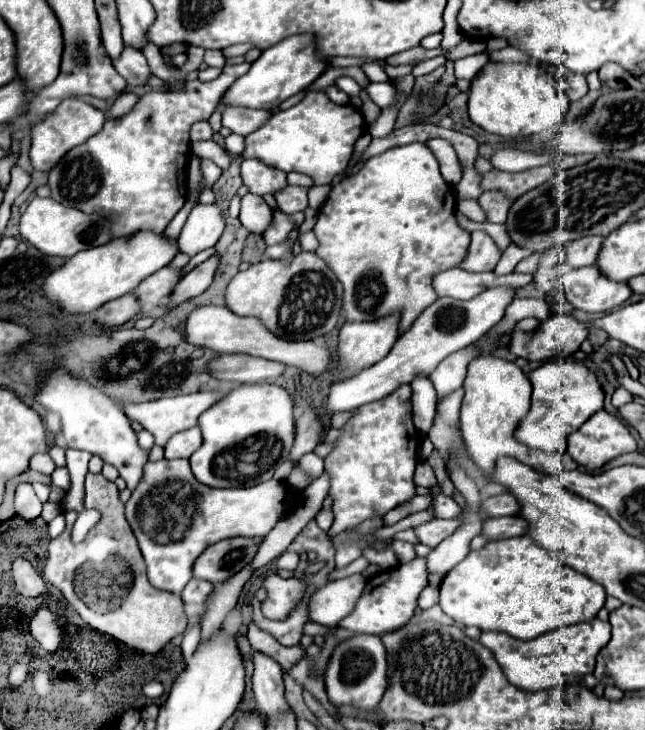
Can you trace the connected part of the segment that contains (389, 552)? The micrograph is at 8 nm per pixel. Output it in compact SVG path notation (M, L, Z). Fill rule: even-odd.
M384 540L384 542L386 542L386 546L384 546L382 550L366 548L366 550L364 550L364 556L368 558L368 562L370 562L370 564L378 564L378 566L382 566L384 570L390 570L390 568L398 566L398 560L396 560L394 550L388 546L392 540Z

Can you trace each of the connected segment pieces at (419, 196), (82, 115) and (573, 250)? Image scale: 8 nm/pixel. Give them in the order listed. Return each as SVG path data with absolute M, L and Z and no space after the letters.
M420 142L390 148L370 158L356 174L332 186L328 200L318 210L318 222L314 226L320 242L316 254L330 264L344 286L344 310L348 320L380 318L396 310L400 314L400 332L404 332L416 316L438 298L432 288L432 278L448 268L456 268L470 246L470 234L458 226L454 210L456 190L444 182L432 150Z
M76 98L64 100L54 112L50 112L42 122L32 126L32 148L30 148L30 162L34 170L48 172L54 168L54 164L60 162L60 158L74 146L84 144L90 136L98 134L106 122L106 114L102 110L96 110L94 106L88 106Z
M586 236L582 240L574 240L566 244L564 248L566 262L574 268L598 262L598 252L602 248L602 242L604 242L604 236Z

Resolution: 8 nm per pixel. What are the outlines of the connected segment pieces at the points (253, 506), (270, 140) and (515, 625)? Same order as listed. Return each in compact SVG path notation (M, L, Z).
M160 460L144 466L144 476L126 502L126 520L146 560L148 578L152 574L152 586L180 594L192 578L196 558L210 544L234 536L266 536L300 502L298 496L276 478L252 488L210 488L194 478L188 460Z
M308 92L294 108L272 114L266 124L248 134L242 156L254 156L284 172L302 172L312 178L314 186L330 184L334 176L346 170L354 144L364 130L364 116L354 106L338 106L324 92Z
M530 536L508 540L490 540L484 548L472 550L460 564L456 564L440 584L440 608L462 626L476 626L480 630L502 630L518 640L530 640L560 626L572 626L596 618L604 606L604 588L574 568L562 564L558 556L540 548Z

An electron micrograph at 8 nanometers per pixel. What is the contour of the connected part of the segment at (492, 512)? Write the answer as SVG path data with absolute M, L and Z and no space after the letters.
M508 492L500 496L492 496L482 502L488 516L516 516L520 512L518 500Z

